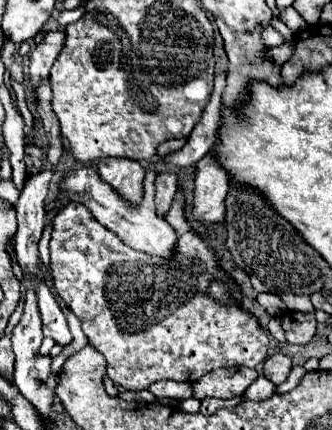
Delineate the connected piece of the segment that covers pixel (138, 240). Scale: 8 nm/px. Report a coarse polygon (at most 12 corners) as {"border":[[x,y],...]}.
{"border":[[96,170],[62,174],[70,200],[138,252],[172,260],[178,234],[154,210],[146,170],[144,200],[128,204]]}

